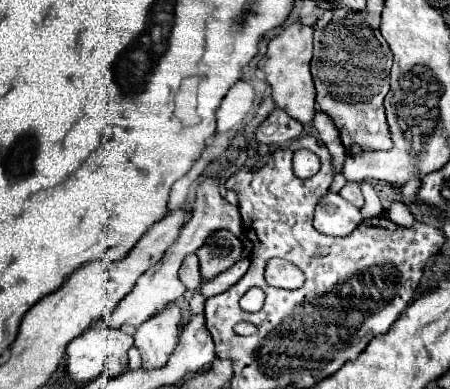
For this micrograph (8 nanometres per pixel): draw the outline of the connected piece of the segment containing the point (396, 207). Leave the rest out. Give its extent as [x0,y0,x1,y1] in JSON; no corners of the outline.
[385,202,415,228]

